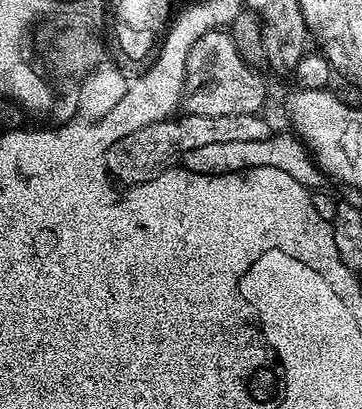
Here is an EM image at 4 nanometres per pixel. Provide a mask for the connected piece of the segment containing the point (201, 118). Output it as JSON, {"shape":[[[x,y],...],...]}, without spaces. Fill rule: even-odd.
{"shape":[[[262,113],[248,115],[174,115],[167,120],[158,120],[148,127],[139,127],[132,135],[113,141],[106,153],[106,169],[111,178],[123,186],[142,185],[156,179],[165,169],[175,168],[188,151],[212,143],[236,143],[238,141],[267,141],[272,128]],[[123,181],[123,182],[122,182]]]}

